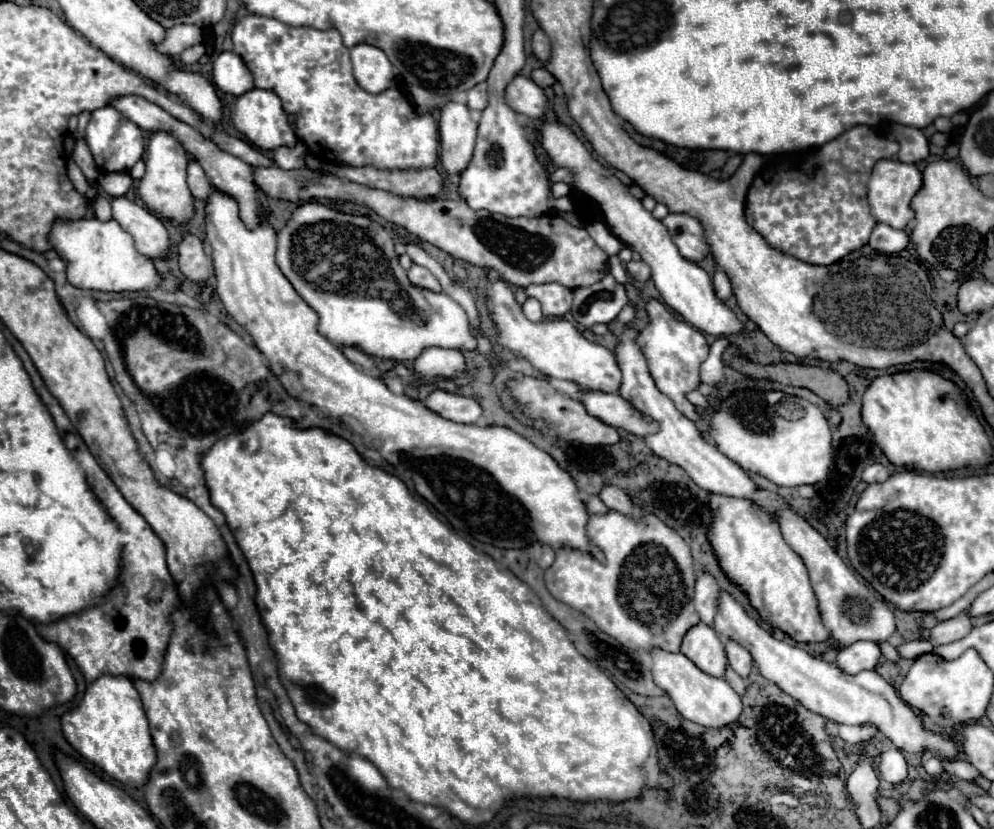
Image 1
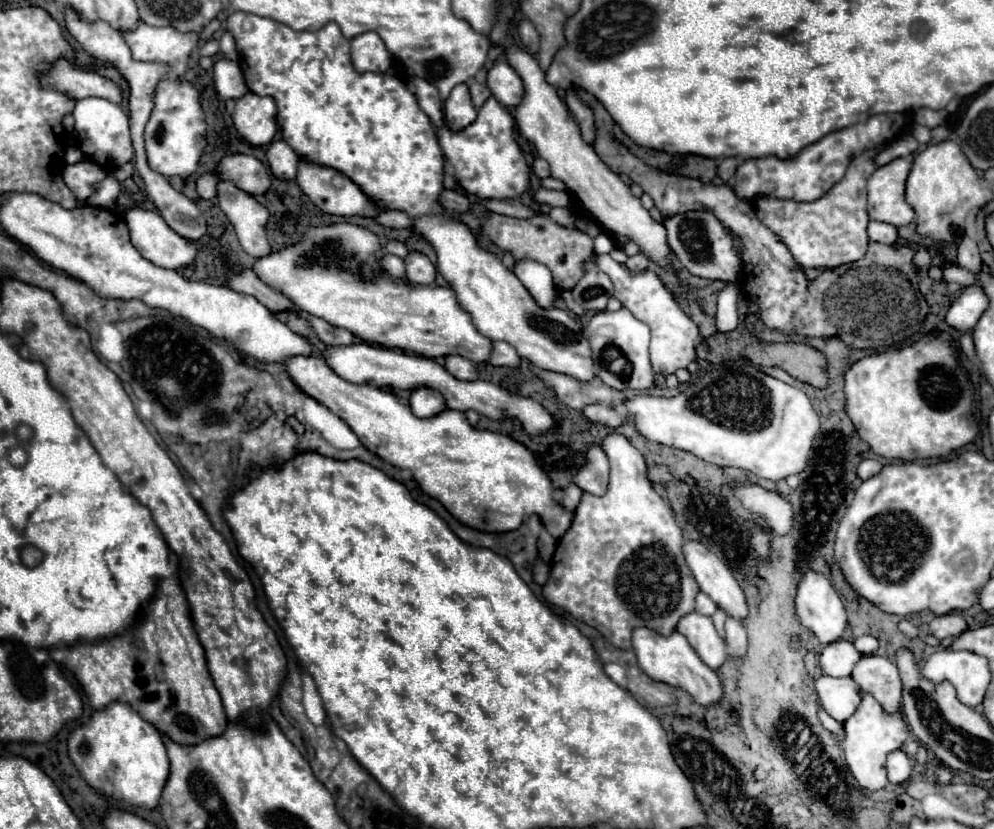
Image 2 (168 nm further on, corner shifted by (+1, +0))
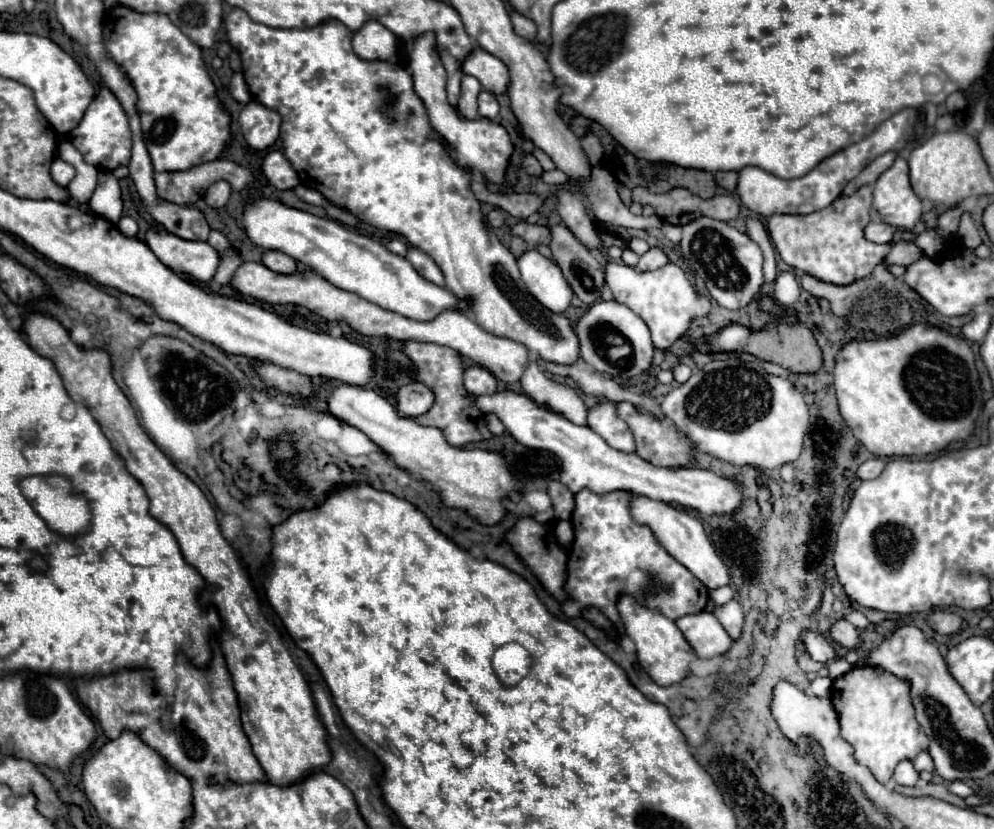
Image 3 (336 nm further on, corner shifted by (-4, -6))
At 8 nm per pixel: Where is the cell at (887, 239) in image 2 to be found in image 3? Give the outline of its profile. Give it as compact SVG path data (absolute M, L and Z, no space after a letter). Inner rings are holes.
M870 221L864 229L864 235L872 243L890 243L894 239L894 227L888 223L876 223Z

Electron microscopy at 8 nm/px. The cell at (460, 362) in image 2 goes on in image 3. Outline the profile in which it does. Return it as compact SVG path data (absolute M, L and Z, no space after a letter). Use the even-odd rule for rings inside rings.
M472 365L464 371L464 387L472 395L494 395L498 391L498 381L488 369Z

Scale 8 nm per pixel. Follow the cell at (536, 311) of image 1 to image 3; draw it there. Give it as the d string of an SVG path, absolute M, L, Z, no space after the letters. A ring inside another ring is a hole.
M528 249L518 257L518 269L530 295L534 295L546 309L564 313L572 301L572 289L562 271L536 249Z

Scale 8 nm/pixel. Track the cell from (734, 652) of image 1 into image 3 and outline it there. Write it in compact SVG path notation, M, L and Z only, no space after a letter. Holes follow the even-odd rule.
M732 599L726 605L716 605L712 613L716 615L716 619L722 623L722 627L726 629L726 633L732 639L738 639L740 637L742 627L744 627L744 613L742 613L740 603L736 599Z

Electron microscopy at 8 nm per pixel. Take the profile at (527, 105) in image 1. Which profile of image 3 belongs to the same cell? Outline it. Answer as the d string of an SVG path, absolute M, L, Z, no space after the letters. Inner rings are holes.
M474 47L466 59L462 61L462 71L476 77L482 87L494 95L506 93L506 83L508 83L508 71L506 65L494 57L492 53L484 51L482 47Z

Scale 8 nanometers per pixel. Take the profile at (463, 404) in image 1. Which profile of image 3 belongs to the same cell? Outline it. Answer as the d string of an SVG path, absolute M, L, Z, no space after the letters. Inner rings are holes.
M418 381L408 383L396 391L396 409L400 415L406 417L422 415L432 407L432 403L434 403L432 391Z

